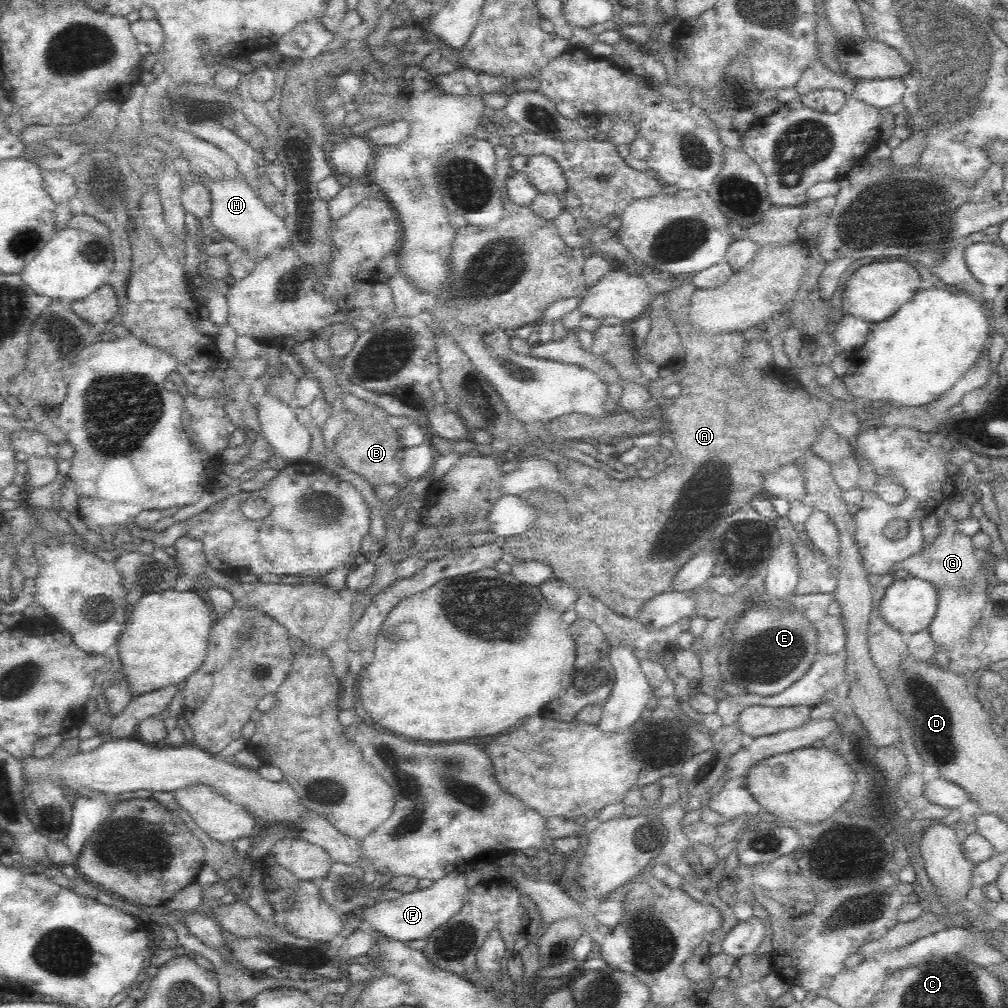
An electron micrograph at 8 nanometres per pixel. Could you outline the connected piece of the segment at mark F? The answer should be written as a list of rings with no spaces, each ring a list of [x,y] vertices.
[[[452,872],[445,878],[435,880],[428,887],[402,894],[400,898],[385,900],[366,907],[360,917],[364,926],[375,934],[387,938],[408,942],[408,940],[424,940],[438,927],[445,925],[462,908],[464,896],[469,888],[466,887],[466,876],[462,872]]]

